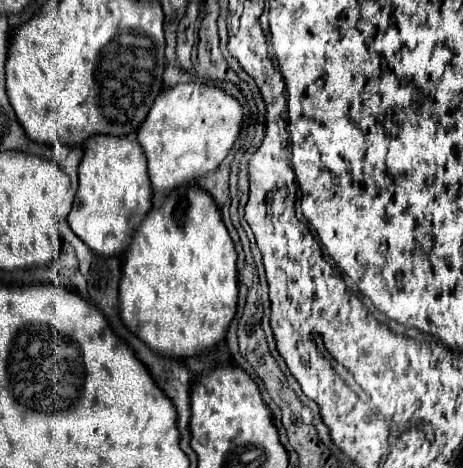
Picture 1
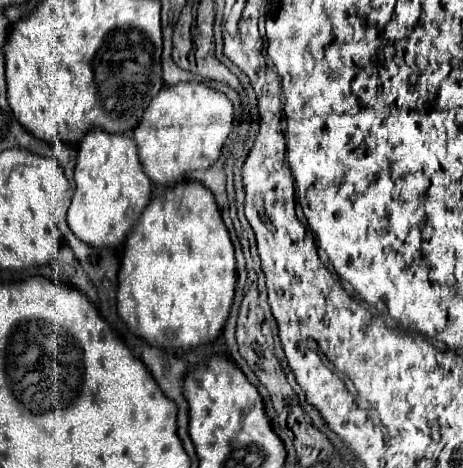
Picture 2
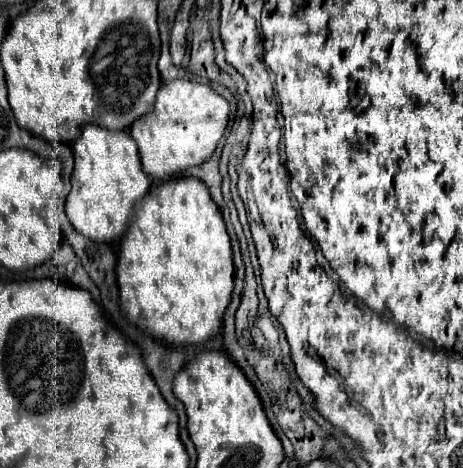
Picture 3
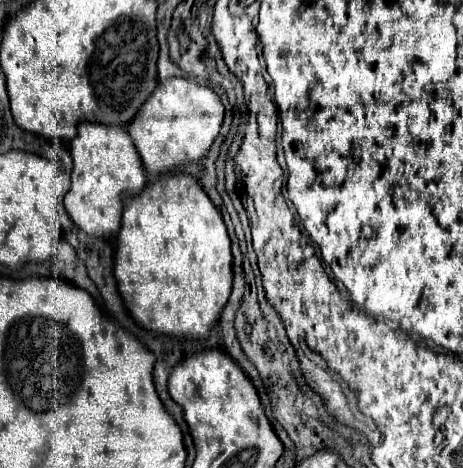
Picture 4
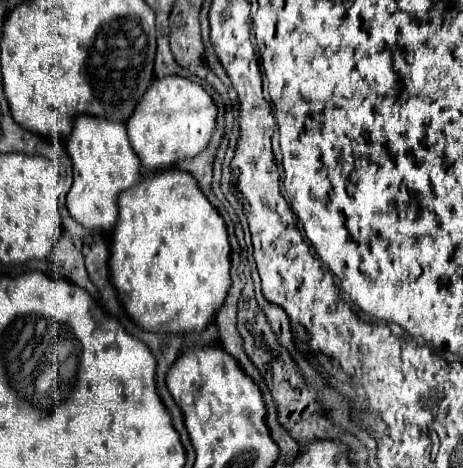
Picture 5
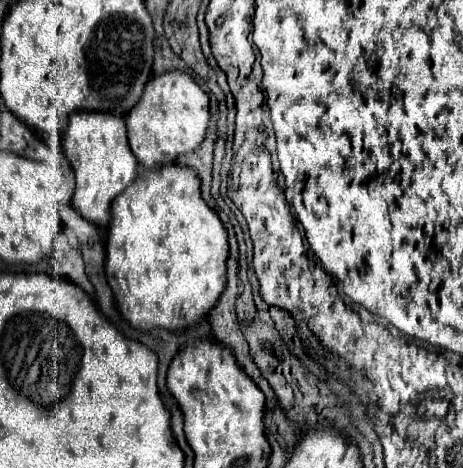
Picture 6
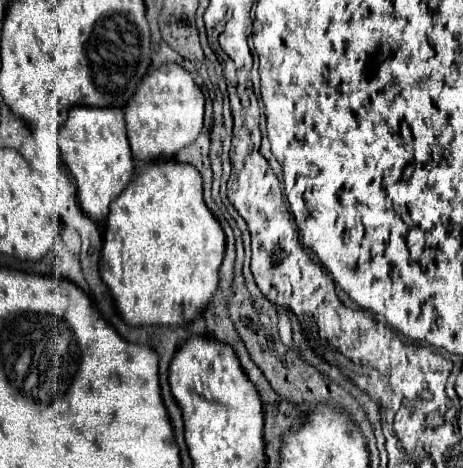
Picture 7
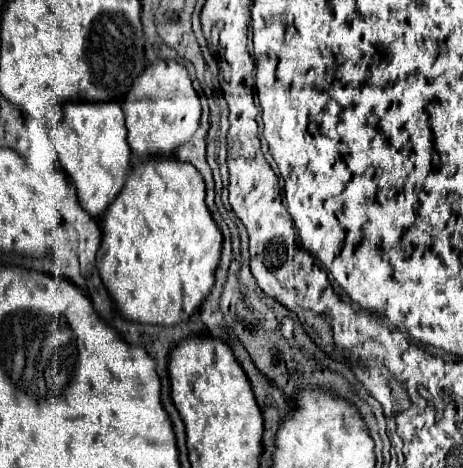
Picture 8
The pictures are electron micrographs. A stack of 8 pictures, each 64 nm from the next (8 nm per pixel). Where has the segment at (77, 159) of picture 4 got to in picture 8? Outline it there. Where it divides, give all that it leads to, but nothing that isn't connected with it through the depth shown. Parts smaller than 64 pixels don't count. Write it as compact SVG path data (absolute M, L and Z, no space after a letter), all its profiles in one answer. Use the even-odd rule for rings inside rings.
M64 102L62 120L50 130L56 158L62 170L72 178L80 206L100 218L108 204L124 186L124 176L130 168L130 148L126 142L124 112L118 102Z

